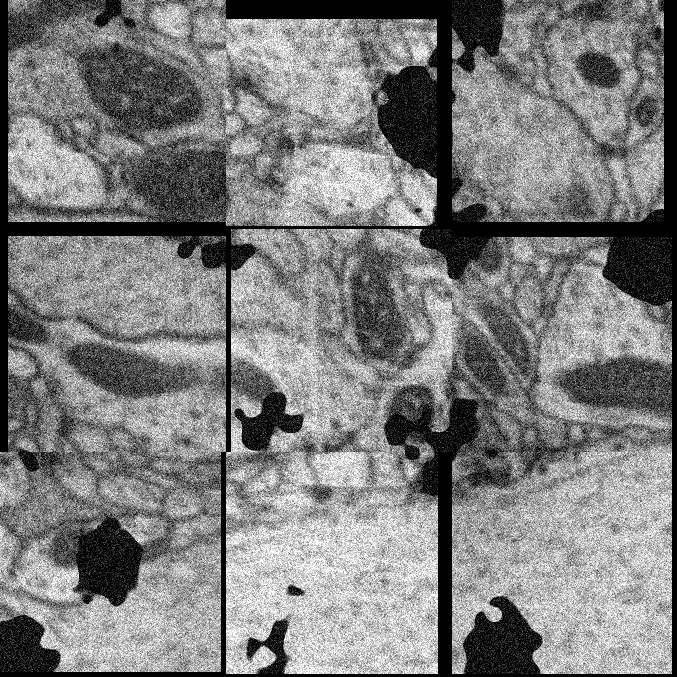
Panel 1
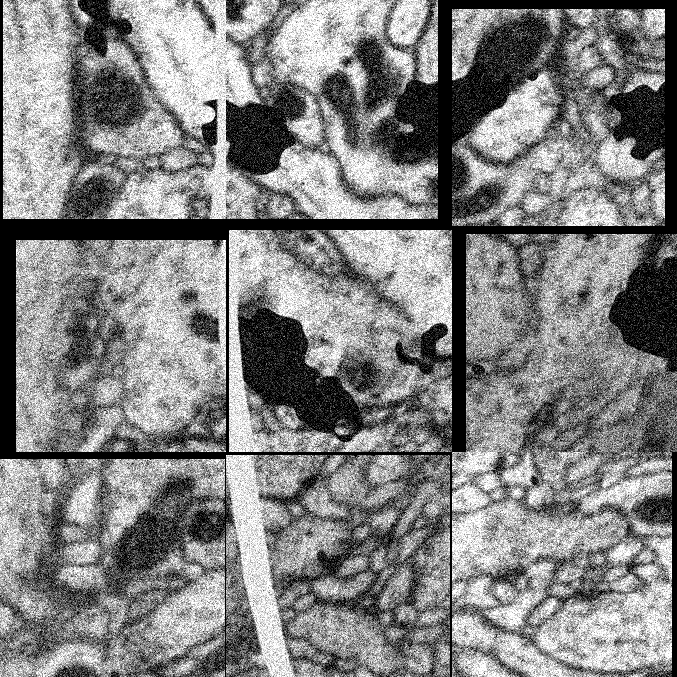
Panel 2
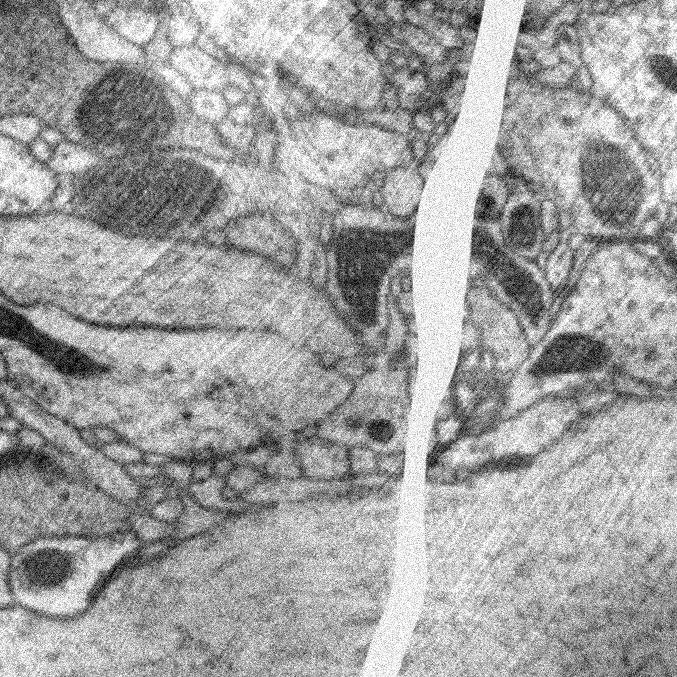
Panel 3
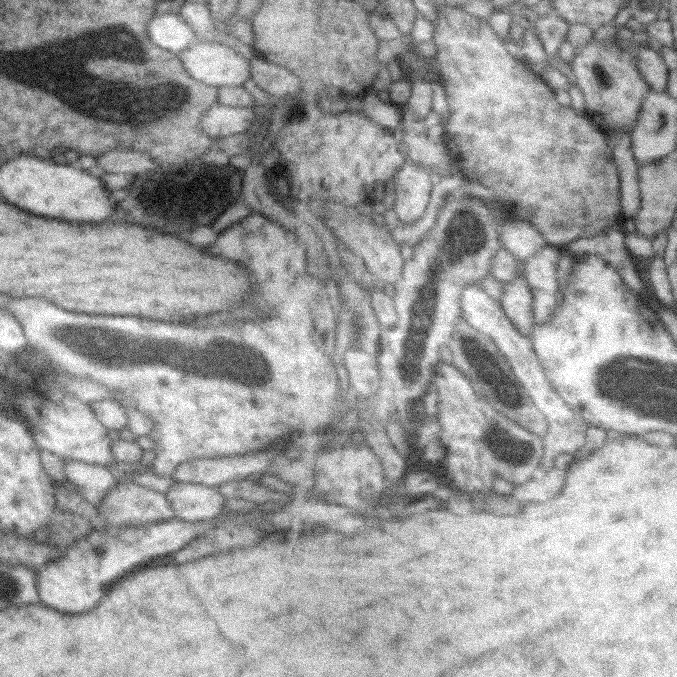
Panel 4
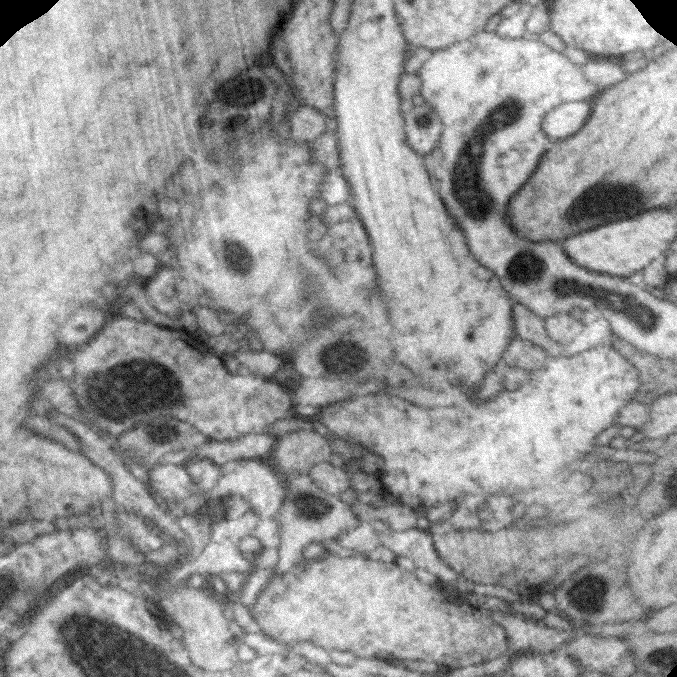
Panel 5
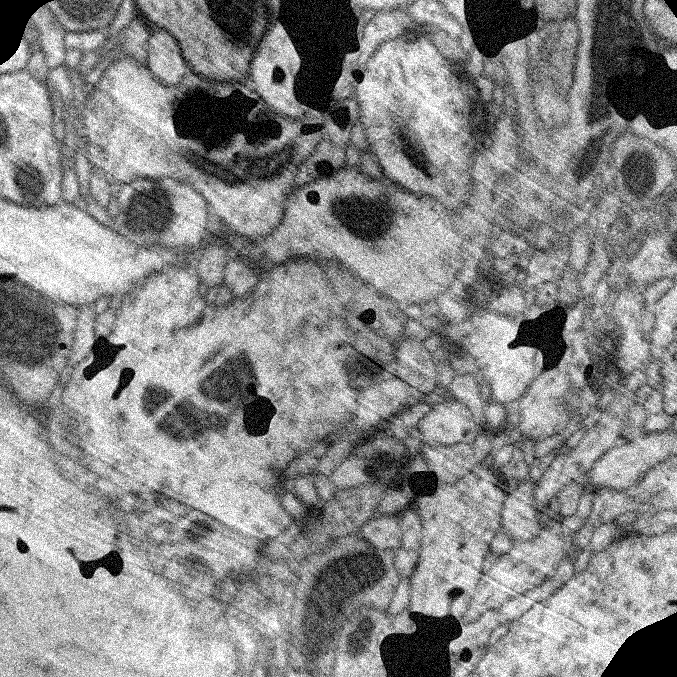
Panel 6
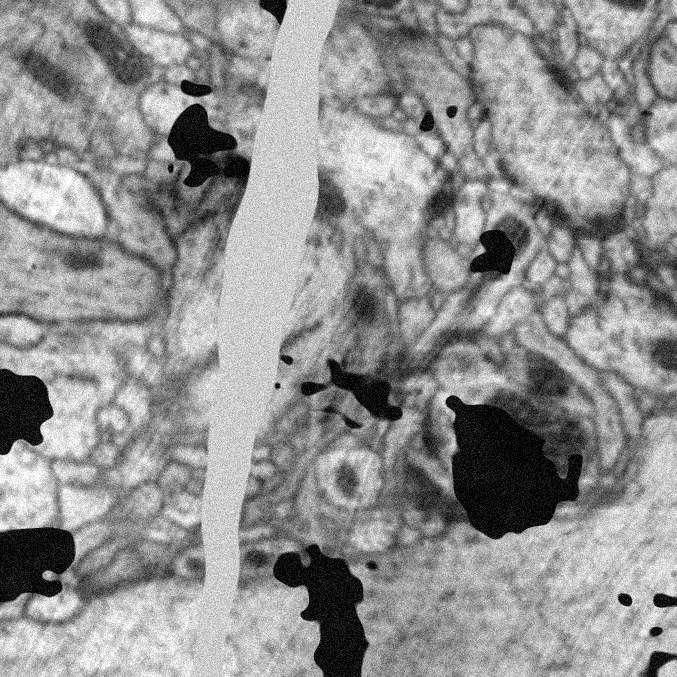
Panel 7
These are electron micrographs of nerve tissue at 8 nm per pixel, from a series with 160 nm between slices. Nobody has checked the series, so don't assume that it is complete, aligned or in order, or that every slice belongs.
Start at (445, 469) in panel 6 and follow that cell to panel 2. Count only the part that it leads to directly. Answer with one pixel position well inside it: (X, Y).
(348, 487)

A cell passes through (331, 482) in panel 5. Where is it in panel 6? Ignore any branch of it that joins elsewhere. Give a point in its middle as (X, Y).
(449, 423)

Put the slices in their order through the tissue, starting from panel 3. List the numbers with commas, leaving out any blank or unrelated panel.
3, 1, 4, 7, 5, 2, 6

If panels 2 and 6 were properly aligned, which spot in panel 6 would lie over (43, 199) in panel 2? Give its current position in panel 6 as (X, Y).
(41, 449)

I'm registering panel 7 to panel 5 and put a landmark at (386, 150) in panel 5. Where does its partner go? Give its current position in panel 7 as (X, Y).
(152, 434)

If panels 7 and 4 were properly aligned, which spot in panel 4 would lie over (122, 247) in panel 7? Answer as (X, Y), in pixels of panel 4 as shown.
(132, 238)

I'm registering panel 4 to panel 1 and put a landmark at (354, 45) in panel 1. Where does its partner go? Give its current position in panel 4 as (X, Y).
(371, 14)

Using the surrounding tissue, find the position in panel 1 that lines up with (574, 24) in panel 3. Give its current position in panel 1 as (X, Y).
(522, 25)

